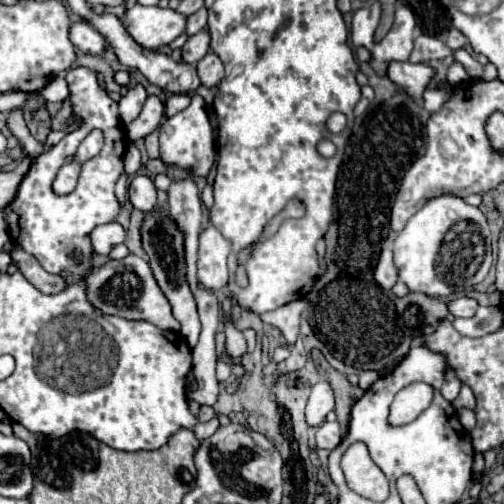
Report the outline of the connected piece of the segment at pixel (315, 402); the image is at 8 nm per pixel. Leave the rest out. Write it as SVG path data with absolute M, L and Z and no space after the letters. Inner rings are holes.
M321 380L313 386L311 390L311 396L307 400L307 408L305 408L305 414L307 414L307 424L309 426L319 426L325 422L325 416L333 410L335 406L335 400L333 400L333 390L331 386Z

